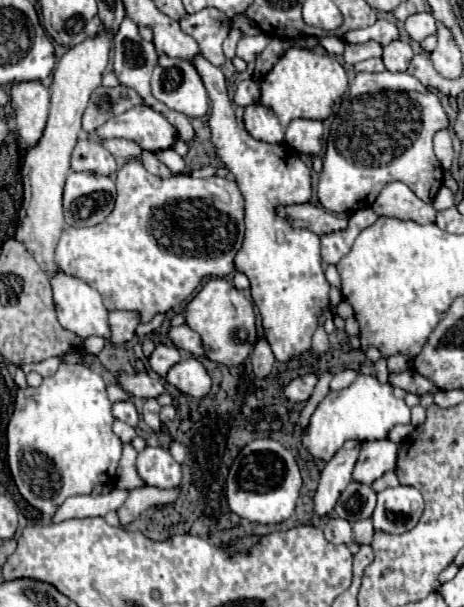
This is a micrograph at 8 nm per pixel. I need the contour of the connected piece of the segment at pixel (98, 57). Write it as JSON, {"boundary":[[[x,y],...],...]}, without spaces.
{"boundary":[[[100,31],[94,39],[86,39],[80,45],[72,47],[58,61],[54,71],[54,81],[50,85],[52,101],[50,115],[38,145],[30,147],[22,165],[22,183],[24,183],[24,203],[20,211],[20,221],[16,227],[16,239],[34,255],[38,265],[52,275],[58,265],[54,261],[54,247],[64,229],[62,215],[62,189],[70,171],[70,155],[78,141],[80,117],[86,109],[86,103],[96,87],[100,87],[102,71],[108,65],[108,49],[112,45],[110,31]]]}

